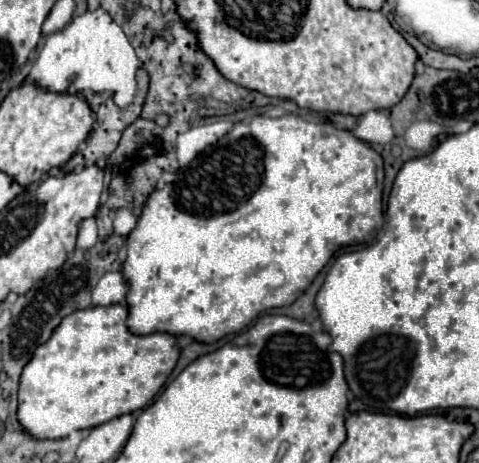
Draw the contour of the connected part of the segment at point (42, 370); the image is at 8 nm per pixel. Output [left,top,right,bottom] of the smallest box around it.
[18,305,180,437]

